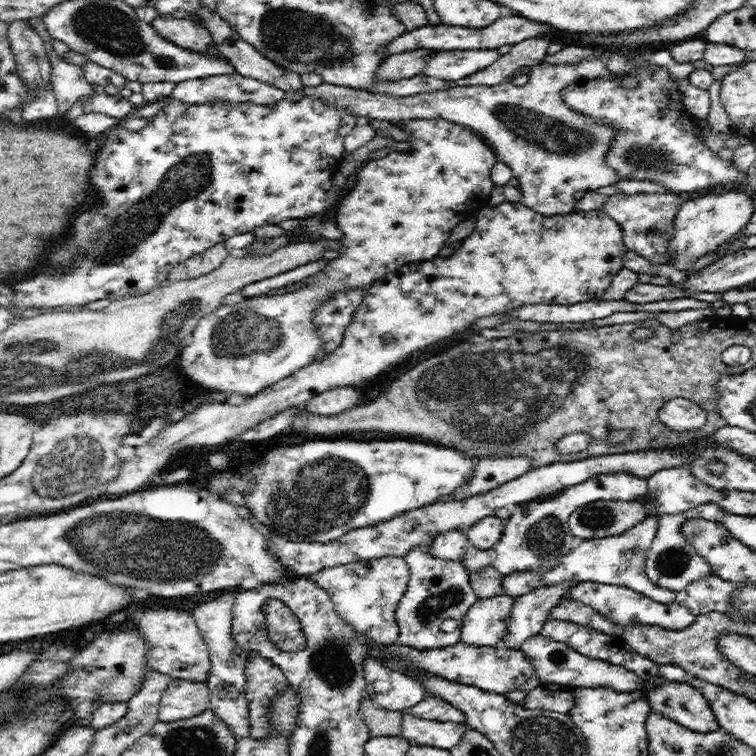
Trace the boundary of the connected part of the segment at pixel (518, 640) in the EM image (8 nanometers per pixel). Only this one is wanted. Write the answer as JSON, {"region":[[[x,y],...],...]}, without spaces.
{"region":[[[570,576],[516,597],[509,618],[510,632],[505,637],[507,646],[518,649],[526,638],[539,635],[546,619],[551,618],[551,610],[562,599],[571,596],[571,592],[581,582],[582,580],[574,580]]]}

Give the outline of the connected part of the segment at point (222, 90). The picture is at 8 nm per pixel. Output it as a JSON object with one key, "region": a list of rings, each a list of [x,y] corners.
{"region":[[[240,74],[211,76],[208,79],[194,79],[178,83],[172,96],[182,102],[200,103],[216,98],[246,101],[256,104],[272,104],[285,97],[285,90],[264,80],[256,80]]]}

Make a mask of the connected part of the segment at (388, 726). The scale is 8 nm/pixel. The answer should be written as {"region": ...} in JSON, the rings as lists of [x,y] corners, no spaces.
{"region":[[[371,693],[360,699],[358,715],[366,723],[371,738],[375,736],[398,736],[401,734],[405,711],[380,706]]]}

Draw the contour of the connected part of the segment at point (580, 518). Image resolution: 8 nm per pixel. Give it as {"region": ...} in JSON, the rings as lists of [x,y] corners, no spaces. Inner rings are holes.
{"region":[[[640,500],[632,502],[596,501],[578,507],[567,521],[578,542],[622,534],[647,517]]]}

